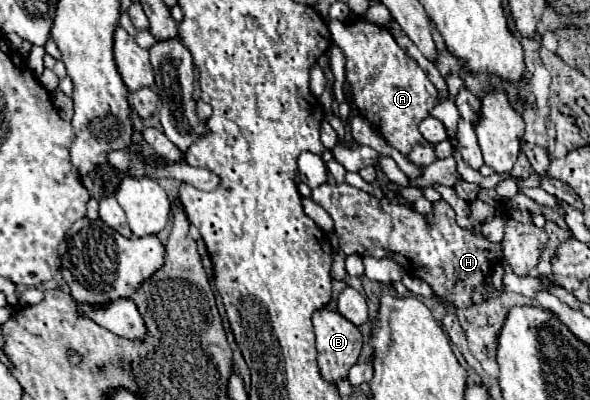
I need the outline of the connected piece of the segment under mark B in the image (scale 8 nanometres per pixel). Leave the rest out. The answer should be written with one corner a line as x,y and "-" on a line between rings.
322,308
314,312
314,332
318,366
328,382
346,378
348,370
358,362
362,350
360,330
338,312

